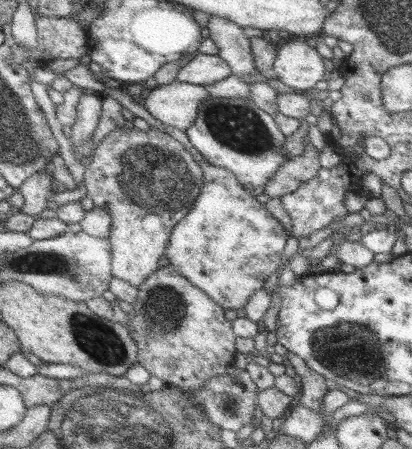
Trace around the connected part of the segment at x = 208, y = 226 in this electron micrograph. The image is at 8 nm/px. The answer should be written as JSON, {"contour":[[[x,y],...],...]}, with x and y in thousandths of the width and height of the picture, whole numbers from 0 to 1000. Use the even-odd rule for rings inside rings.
{"contour":[[[257,194],[252,212],[260,212],[284,223],[299,241],[323,249],[374,285],[383,285],[393,294],[410,298],[427,310],[447,330],[451,330],[485,365],[493,381],[498,405],[488,416],[488,428],[481,432],[466,465],[417,512],[413,532],[400,559],[403,572],[413,577],[413,592],[425,595],[437,612],[456,619],[466,635],[481,639],[505,655],[529,679],[544,688],[583,688],[592,684],[602,664],[621,648],[638,639],[641,626],[658,608],[675,601],[682,590],[684,563],[694,550],[694,535],[701,526],[689,517],[689,506],[655,477],[641,459],[621,441],[602,430],[573,403],[573,396],[546,376],[510,367],[461,318],[449,292],[398,278],[388,269],[379,269],[369,254],[350,238],[330,227],[316,212],[301,207],[299,196]]]}

